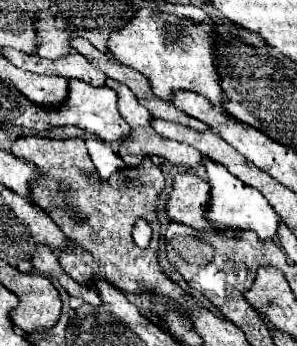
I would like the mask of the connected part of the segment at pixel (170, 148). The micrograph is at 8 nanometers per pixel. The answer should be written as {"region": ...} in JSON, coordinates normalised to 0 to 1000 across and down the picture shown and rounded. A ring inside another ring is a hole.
{"region":[[[360,225],[354,249],[367,249],[374,260],[394,266],[394,312],[401,312],[401,329],[407,329],[407,341],[414,341],[414,347],[434,358],[434,370],[441,370],[441,382],[407,405],[407,422],[401,422],[401,434],[394,434],[394,445],[421,462],[428,480],[461,480],[461,474],[475,474],[475,457],[481,457],[481,451],[515,451],[515,445],[535,451],[535,457],[556,457],[556,462],[569,462],[569,468],[582,468],[582,474],[616,474],[616,480],[630,480],[630,486],[643,486],[643,491],[670,480],[677,445],[670,445],[657,428],[643,428],[643,422],[630,422],[630,416],[609,416],[609,410],[589,410],[589,405],[542,399],[542,393],[508,370],[508,329],[502,329],[502,318],[475,312],[475,301],[461,295],[455,272],[448,272],[428,249],[407,249],[407,237],[374,231],[374,225]]]}

